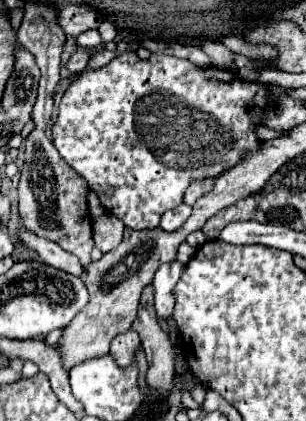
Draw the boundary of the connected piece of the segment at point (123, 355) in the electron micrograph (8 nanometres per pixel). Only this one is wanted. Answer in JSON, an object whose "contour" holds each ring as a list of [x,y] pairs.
{"contour":[[[130,329],[130,331],[114,337],[112,347],[110,347],[110,355],[116,361],[116,365],[124,365],[124,369],[128,369],[128,365],[132,365],[132,361],[136,357],[138,345],[140,345],[140,337],[134,329]]]}

